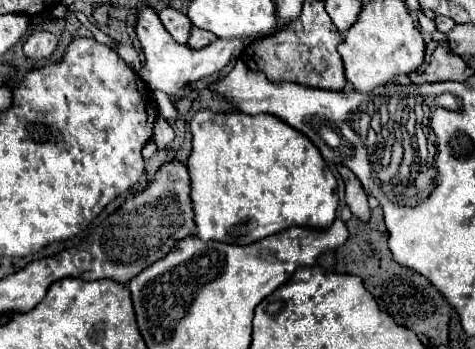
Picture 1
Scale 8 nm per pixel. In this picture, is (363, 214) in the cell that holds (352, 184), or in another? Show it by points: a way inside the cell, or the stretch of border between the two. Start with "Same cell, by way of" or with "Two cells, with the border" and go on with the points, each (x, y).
Same cell, by way of (353, 199)

